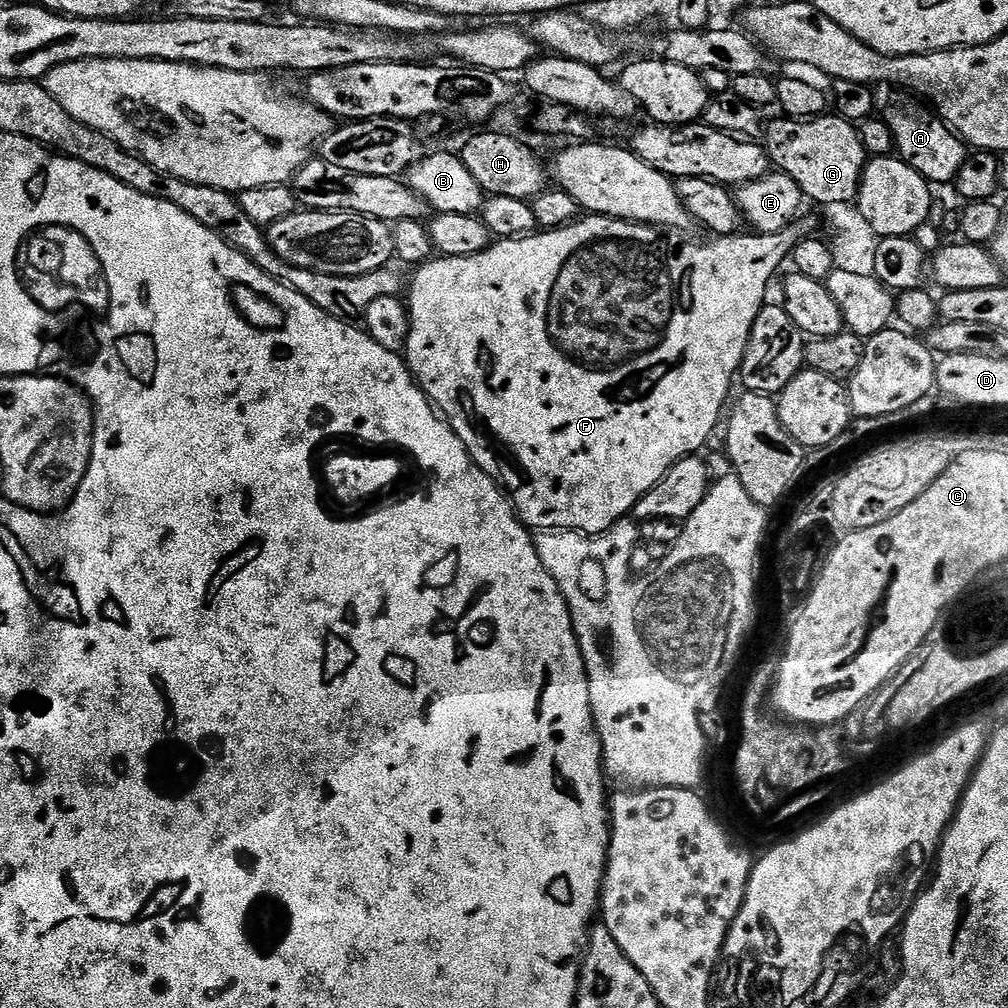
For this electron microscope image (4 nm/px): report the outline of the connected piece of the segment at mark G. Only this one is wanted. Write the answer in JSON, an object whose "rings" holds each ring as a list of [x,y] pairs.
{"rings":[[[821,114],[813,119],[779,119],[766,128],[769,161],[779,171],[794,178],[809,201],[817,200],[820,206],[853,203],[857,199],[866,163],[857,125],[835,114]]]}

